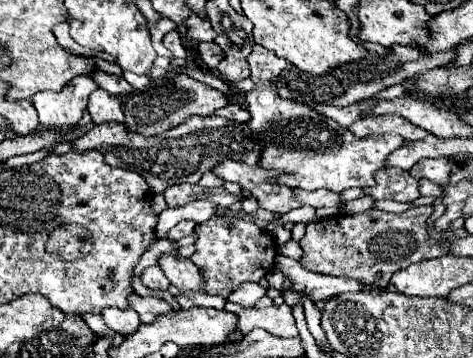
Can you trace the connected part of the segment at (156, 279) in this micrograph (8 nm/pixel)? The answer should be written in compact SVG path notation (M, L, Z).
M150 266L142 272L140 276L142 284L150 290L168 290L168 278L162 274L162 270L158 266Z

